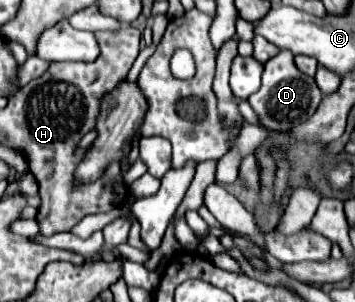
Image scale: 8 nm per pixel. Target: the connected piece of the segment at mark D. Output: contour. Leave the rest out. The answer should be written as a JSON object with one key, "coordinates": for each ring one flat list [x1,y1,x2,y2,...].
{"coordinates":[[281,50,275,58,271,58,265,64,261,88,249,96,249,104,255,110,261,126,271,128,271,130,287,130,287,128,293,128,293,126,309,120,313,116,313,112,317,110,321,98,323,98,323,94,317,88,315,80,297,70,297,66,293,62,293,54,289,54,287,50]]}

